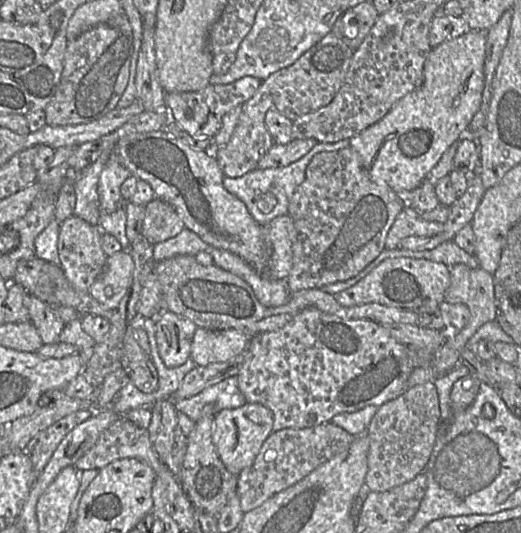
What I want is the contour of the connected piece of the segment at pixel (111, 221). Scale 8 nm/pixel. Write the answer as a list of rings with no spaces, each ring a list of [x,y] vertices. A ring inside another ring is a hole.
[[[115,152],[105,164],[98,183],[99,226],[105,234],[112,235],[119,241],[122,250],[128,250],[130,243],[126,237],[126,201],[121,197],[120,187],[130,176],[132,173]]]

